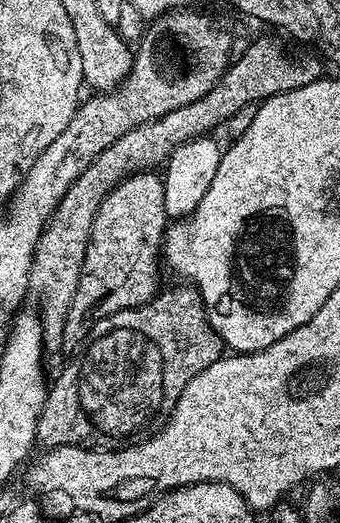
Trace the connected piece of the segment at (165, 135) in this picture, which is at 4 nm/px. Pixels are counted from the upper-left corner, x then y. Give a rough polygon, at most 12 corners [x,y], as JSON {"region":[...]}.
{"region":[[252,41],[216,86],[116,138],[68,186],[30,271],[47,353],[100,202],[232,114],[323,79],[323,61]]}

